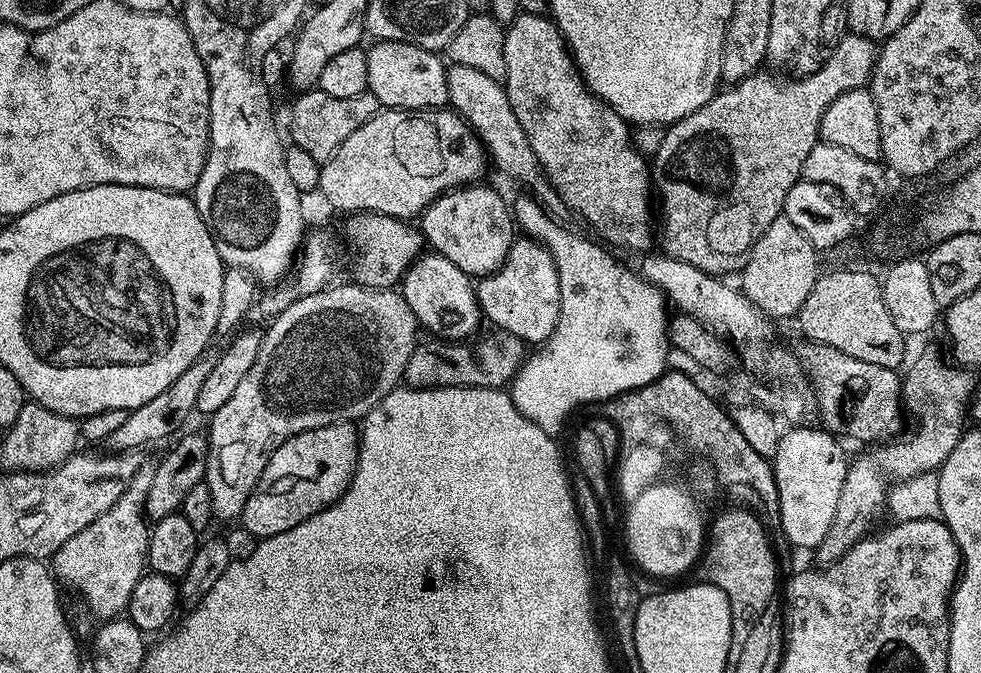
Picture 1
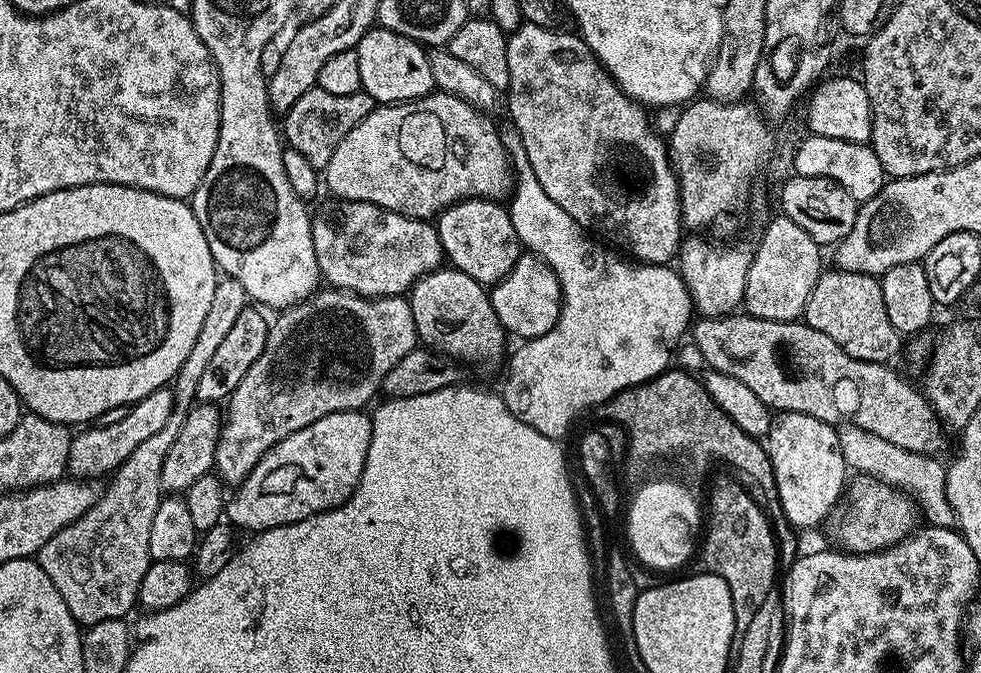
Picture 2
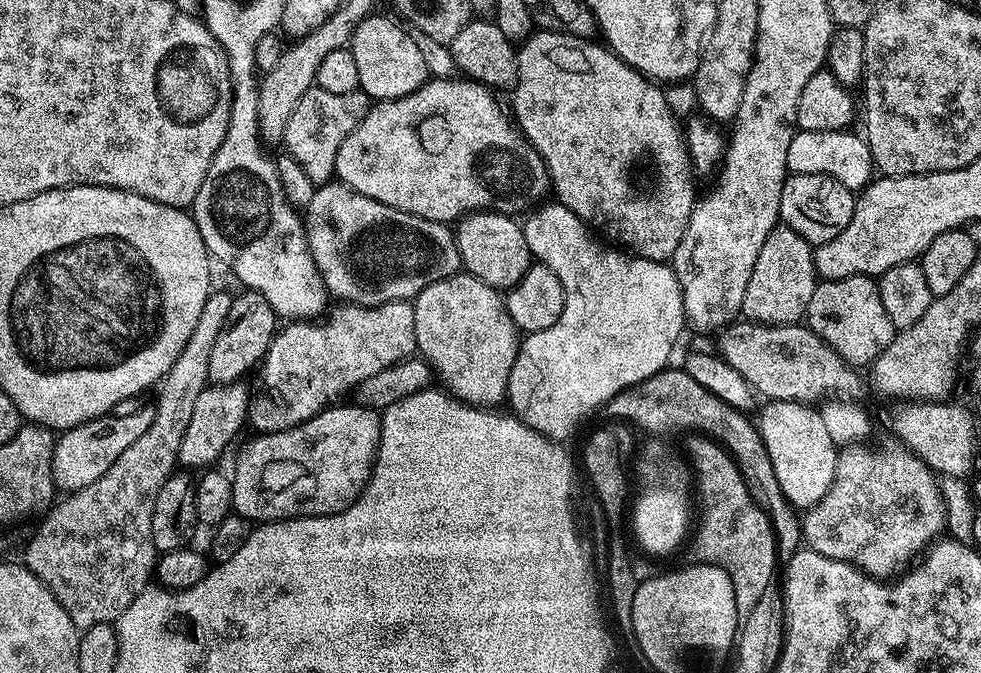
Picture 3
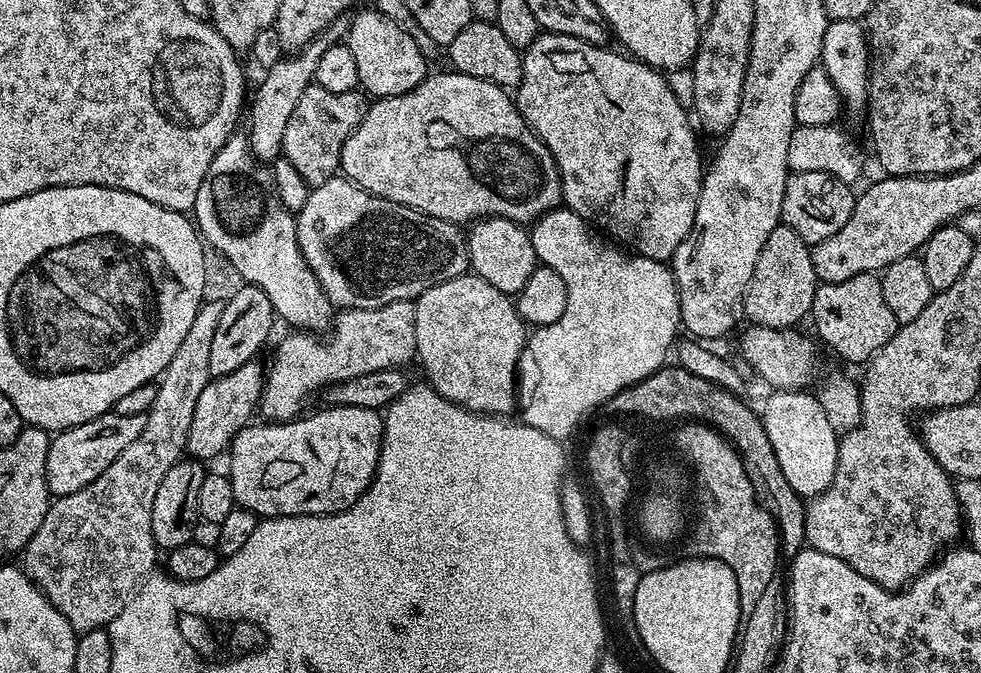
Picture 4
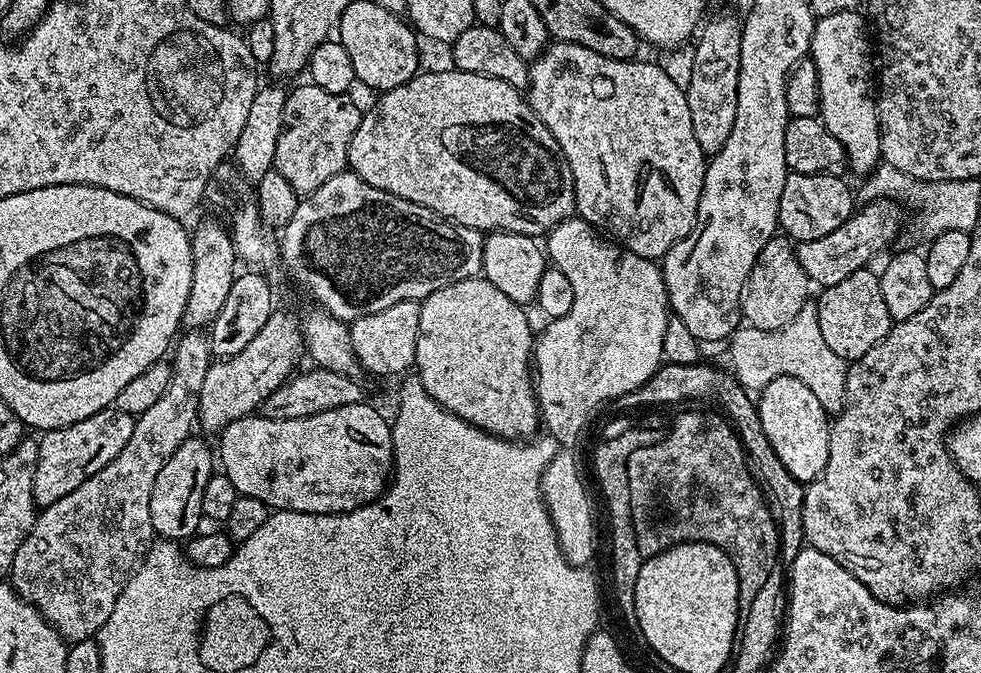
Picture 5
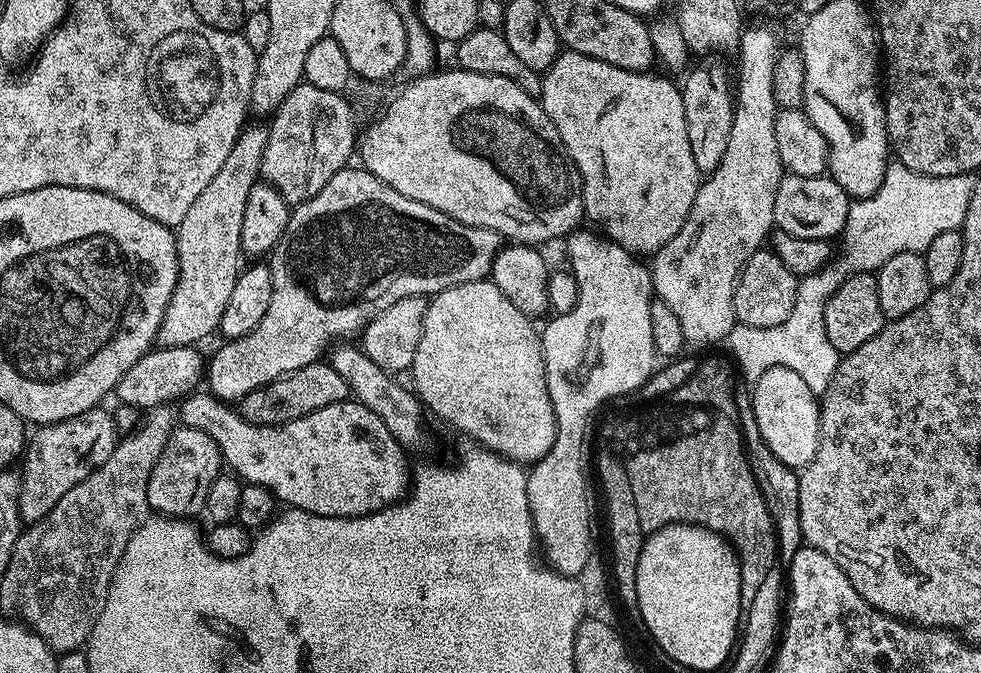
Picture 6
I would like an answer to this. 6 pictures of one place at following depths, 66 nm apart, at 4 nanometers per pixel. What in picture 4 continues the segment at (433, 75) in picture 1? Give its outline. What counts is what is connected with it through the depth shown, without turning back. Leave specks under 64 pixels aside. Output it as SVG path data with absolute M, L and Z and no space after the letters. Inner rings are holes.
M368 10L351 17L346 43L358 66L359 87L369 97L406 94L406 90L414 90L414 86L421 84L424 77L429 75L429 61L422 54L422 50L418 50L414 38L399 30L390 18L384 17L378 11Z

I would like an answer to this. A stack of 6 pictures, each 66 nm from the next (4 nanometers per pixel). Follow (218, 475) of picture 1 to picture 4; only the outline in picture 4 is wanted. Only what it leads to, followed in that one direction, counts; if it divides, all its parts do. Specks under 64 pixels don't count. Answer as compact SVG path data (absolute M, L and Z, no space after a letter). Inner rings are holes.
M395 300L377 308L343 309L327 333L328 341L303 330L292 330L289 333L277 346L272 356L272 365L267 365L264 390L260 393L258 412L268 422L297 419L305 411L304 403L311 392L319 393L339 380L354 380L362 374L374 374L374 370L400 368L408 359L413 359L416 356L416 306L411 300Z

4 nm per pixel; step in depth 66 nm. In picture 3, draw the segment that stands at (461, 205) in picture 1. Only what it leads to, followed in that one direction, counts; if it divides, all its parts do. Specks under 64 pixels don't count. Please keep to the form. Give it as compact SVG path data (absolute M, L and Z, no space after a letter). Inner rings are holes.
M470 212L454 228L463 271L497 290L507 290L515 286L534 260L526 246L523 227L512 220L515 219L511 215L502 212Z

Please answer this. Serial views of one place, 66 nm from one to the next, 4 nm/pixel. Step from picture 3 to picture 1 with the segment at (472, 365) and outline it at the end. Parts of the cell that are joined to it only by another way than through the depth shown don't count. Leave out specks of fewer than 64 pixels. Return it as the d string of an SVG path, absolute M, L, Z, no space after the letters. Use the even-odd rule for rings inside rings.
M429 251L427 254L421 255L408 267L402 281L402 295L406 298L410 310L414 310L419 327L421 329L429 328L432 331L429 333L433 337L442 340L466 340L475 337L478 332L476 327L482 324L482 313L476 297L473 277L458 270L458 266L454 266L454 262L450 262L450 258L440 256L437 252Z

